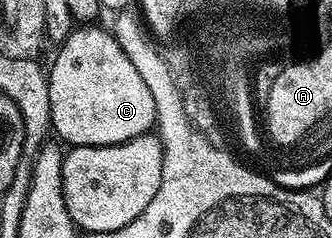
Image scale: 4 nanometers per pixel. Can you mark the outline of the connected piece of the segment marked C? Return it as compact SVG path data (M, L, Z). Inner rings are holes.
M77 26L74 27L66 40L56 49L57 57L53 60L53 65L48 65L47 79L49 82L49 109L51 110L51 128L54 133L58 132L63 139L66 140L66 145L69 146L104 146L106 144L125 144L128 140L134 140L136 136L144 136L157 123L157 111L155 110L155 98L151 98L151 90L147 90L146 83L142 78L139 78L139 73L131 64L127 54L123 54L112 31L101 28L93 28L97 26Z

